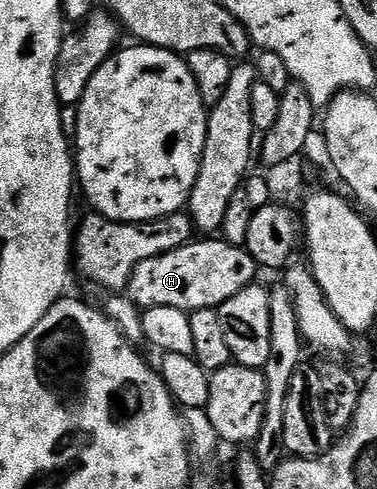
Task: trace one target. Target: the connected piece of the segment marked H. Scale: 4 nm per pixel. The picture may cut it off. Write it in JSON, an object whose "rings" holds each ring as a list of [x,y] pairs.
{"rings":[[[194,239],[175,251],[143,259],[131,275],[127,296],[142,311],[151,307],[179,307],[190,314],[197,309],[216,309],[243,287],[254,284],[256,273],[257,260],[244,247],[220,239]]]}

